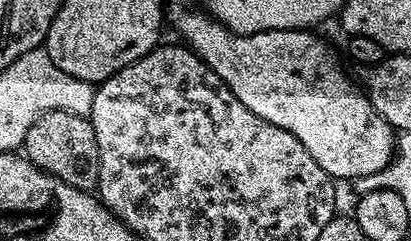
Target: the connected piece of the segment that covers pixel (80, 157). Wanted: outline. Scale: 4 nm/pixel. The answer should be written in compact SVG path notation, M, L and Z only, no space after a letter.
M67 111L44 113L38 118L36 125L28 129L24 154L41 171L45 171L62 183L88 192L93 192L98 186L100 153L96 145L96 133L87 116Z

